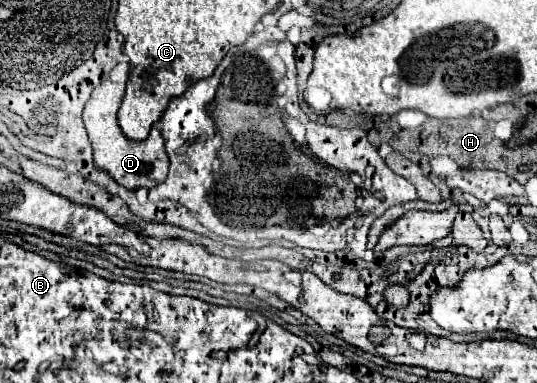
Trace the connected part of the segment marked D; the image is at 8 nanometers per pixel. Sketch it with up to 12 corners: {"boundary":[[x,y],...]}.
{"boundary":[[120,62],[92,92],[82,120],[96,168],[128,190],[164,182],[170,162],[156,128],[124,138],[116,112]]}

